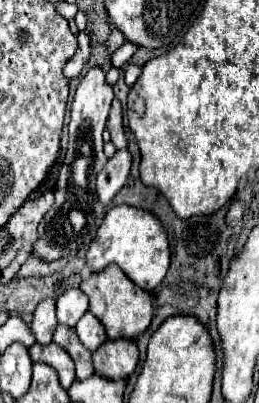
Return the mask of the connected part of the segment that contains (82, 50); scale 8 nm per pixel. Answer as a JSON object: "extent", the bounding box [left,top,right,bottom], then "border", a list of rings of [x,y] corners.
{"extent":[65,32,91,78],"border":[[[79,32],[77,40],[79,40],[79,48],[77,48],[75,56],[73,56],[73,58],[67,62],[67,66],[65,66],[65,76],[67,76],[67,78],[79,76],[81,70],[85,68],[87,60],[89,60],[89,56],[91,56],[91,40],[89,40],[89,36],[87,36],[85,32]]]}

